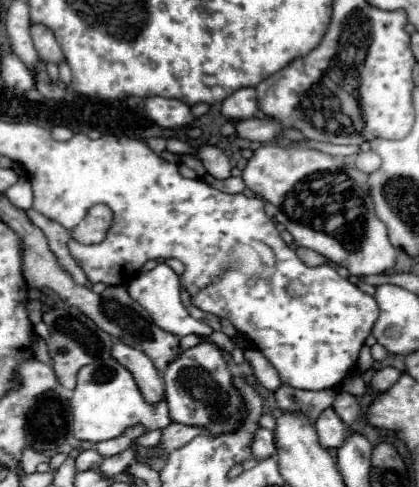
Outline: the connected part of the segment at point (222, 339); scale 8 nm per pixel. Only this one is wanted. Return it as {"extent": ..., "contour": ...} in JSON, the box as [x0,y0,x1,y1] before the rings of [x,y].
{"extent":[209,333,233,353],"contour":[[[213,333],[213,335],[209,337],[209,341],[217,343],[217,347],[223,349],[225,353],[231,353],[231,351],[233,351],[233,341],[231,341],[225,333]]]}

